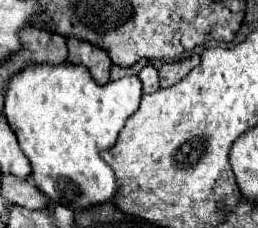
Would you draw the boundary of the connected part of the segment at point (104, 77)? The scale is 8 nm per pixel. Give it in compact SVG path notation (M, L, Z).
M75 37L67 39L67 47L69 47L69 57L67 57L69 63L85 65L91 71L93 79L97 79L97 83L101 83L101 85L105 85L109 81L111 59L103 49L91 45L87 41L79 41Z

